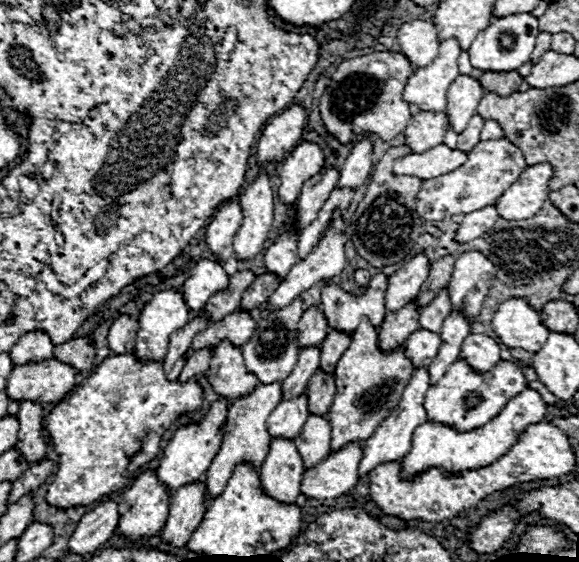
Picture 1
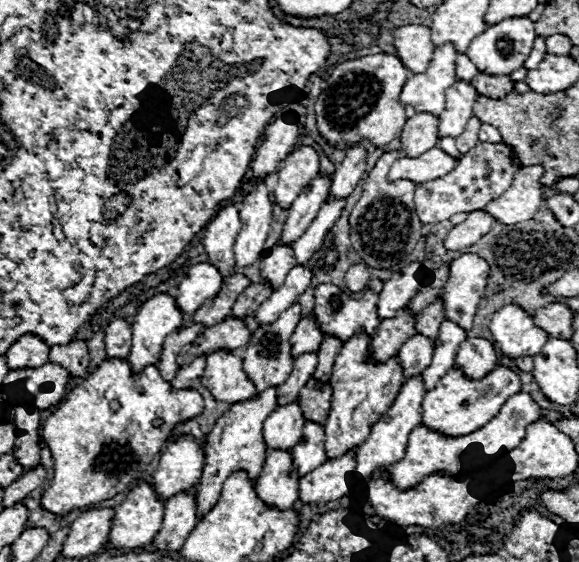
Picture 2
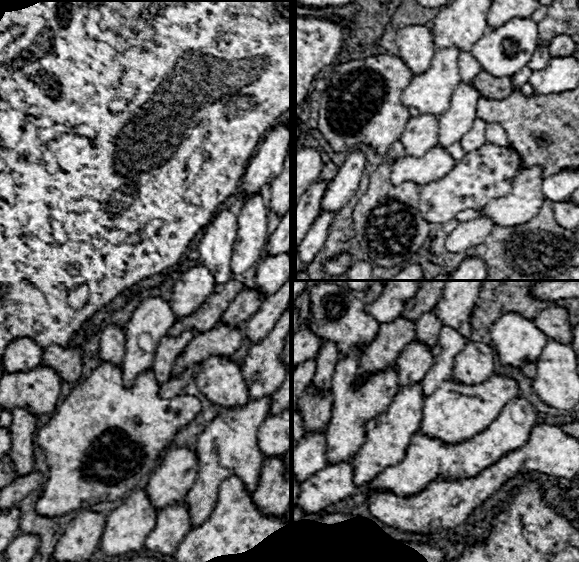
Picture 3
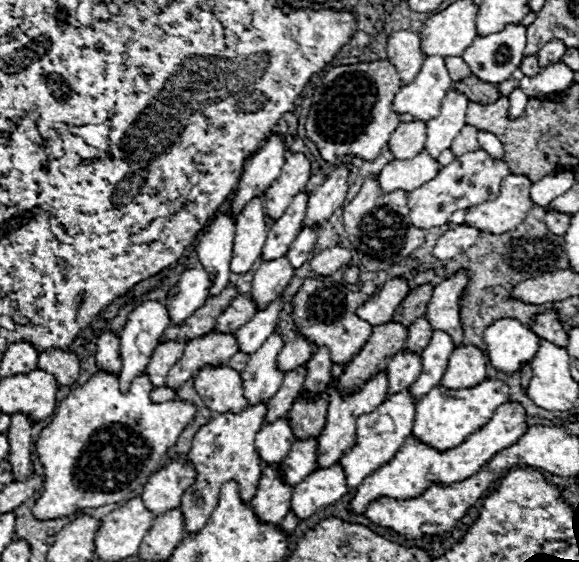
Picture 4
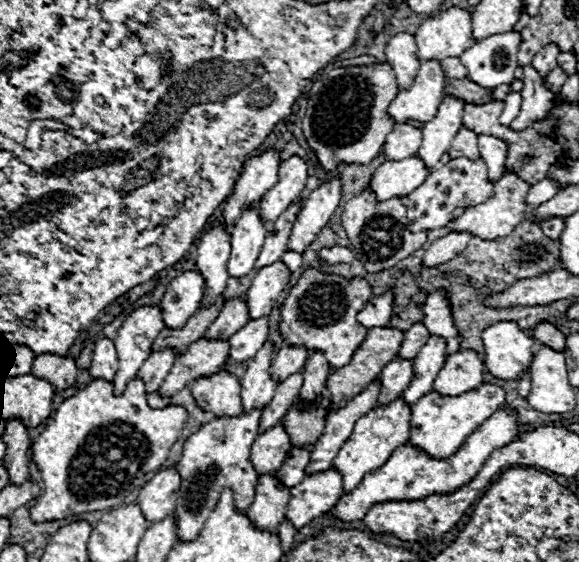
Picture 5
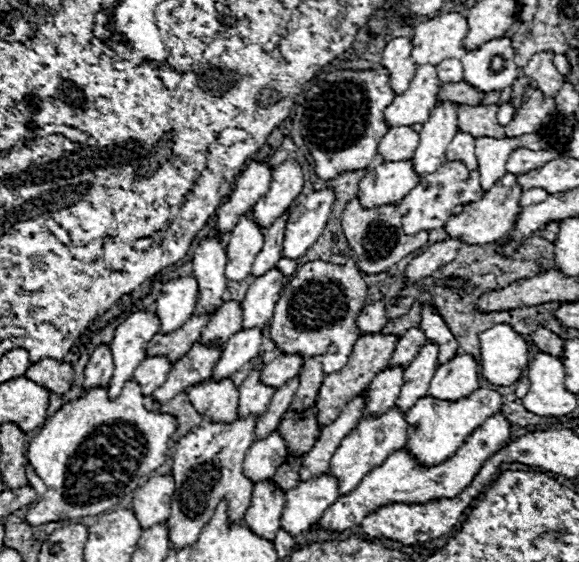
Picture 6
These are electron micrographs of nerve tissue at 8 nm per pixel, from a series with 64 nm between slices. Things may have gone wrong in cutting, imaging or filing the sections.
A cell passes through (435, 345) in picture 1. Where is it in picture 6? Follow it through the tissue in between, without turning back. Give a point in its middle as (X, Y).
(383, 394)

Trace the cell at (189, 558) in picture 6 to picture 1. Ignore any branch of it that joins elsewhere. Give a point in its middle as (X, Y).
(243, 526)

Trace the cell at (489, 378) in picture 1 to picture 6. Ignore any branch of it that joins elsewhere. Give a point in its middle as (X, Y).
(436, 429)

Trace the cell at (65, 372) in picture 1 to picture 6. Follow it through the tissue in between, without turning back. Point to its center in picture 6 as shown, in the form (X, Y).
(23, 402)

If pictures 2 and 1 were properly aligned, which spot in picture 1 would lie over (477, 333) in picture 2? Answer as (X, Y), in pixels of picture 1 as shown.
(477, 333)

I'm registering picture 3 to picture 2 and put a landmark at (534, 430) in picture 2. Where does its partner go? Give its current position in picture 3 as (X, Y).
(538, 431)

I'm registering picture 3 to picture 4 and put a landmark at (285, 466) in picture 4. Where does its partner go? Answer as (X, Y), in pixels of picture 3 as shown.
(284, 466)

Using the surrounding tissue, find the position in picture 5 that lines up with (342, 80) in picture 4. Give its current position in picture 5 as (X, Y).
(342, 80)

